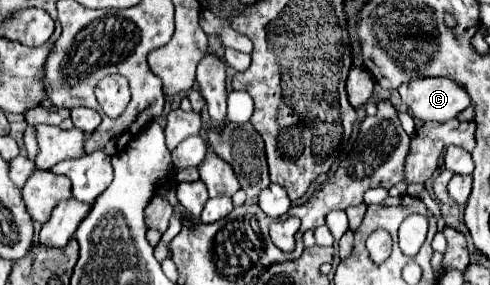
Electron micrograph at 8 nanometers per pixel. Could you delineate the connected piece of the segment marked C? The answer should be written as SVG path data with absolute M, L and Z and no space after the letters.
M418 77L402 83L398 93L420 121L450 121L472 105L466 89L448 77Z

